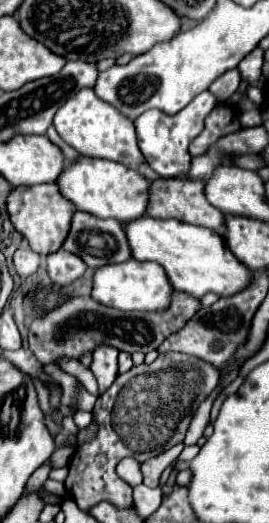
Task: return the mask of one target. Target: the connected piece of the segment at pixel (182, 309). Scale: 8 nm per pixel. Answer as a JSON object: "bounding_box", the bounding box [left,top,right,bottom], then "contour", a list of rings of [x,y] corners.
{"bounding_box":[29,290,201,364],"contour":[[[173,290],[171,294],[171,304],[167,306],[167,310],[157,310],[157,312],[151,312],[151,314],[137,314],[137,318],[127,318],[127,312],[123,310],[115,310],[111,306],[103,306],[101,302],[95,302],[91,296],[77,296],[77,298],[71,298],[67,300],[65,304],[61,304],[59,308],[55,308],[51,314],[43,316],[41,320],[35,320],[29,328],[29,350],[37,356],[37,360],[41,364],[59,364],[61,358],[75,358],[79,360],[85,352],[93,352],[95,346],[113,346],[121,352],[149,352],[149,350],[155,350],[159,348],[159,344],[169,336],[173,334],[175,330],[181,330],[183,324],[187,324],[201,308],[201,300],[199,298],[191,298],[189,294],[183,294],[183,292],[177,292]]]}

